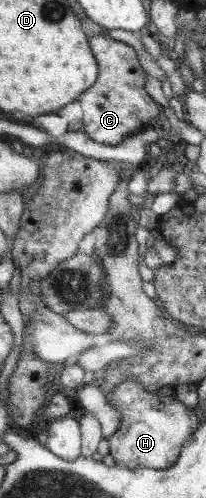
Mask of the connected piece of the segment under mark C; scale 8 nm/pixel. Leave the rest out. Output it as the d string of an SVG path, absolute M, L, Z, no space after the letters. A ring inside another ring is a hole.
M102 34L91 35L90 49L98 62L98 79L78 97L82 110L82 129L100 145L119 145L128 136L140 133L160 113L156 103L144 93L144 73L134 59L135 52L127 44Z

